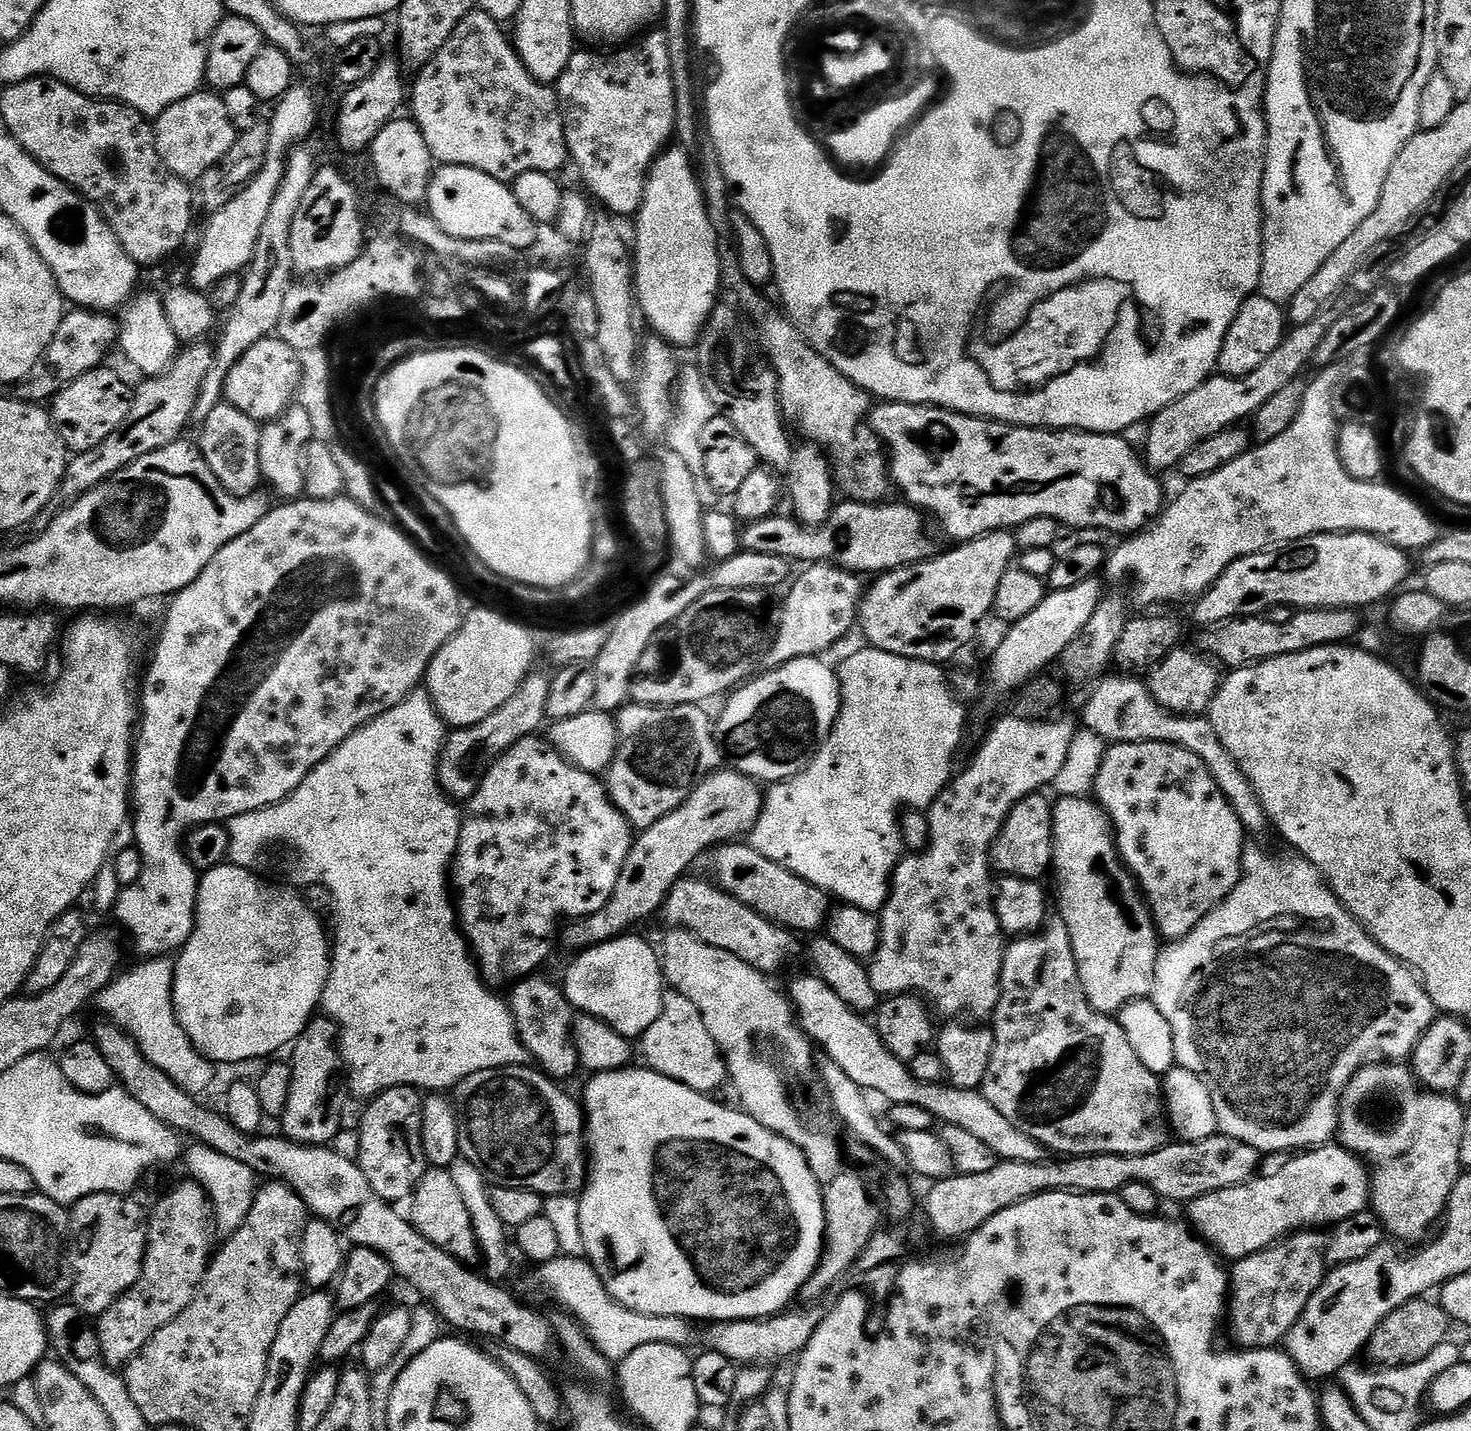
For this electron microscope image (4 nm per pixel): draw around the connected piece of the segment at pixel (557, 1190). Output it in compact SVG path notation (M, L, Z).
M517 1066L514 1068L491 1068L482 1070L478 1074L470 1074L461 1084L454 1089L454 1100L458 1105L460 1118L460 1154L463 1159L470 1161L483 1174L489 1185L497 1188L521 1188L522 1190L534 1190L534 1194L543 1196L566 1196L576 1194L583 1189L586 1177L590 1171L589 1161L586 1159L586 1125L581 1105L576 1104L563 1092L561 1085L552 1077L544 1075L543 1072L532 1066Z

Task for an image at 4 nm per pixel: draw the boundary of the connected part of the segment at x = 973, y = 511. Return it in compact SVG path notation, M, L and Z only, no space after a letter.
M880 402L871 409L870 428L884 439L886 459L890 469L890 480L900 487L900 492L907 503L919 508L921 512L932 516L940 523L940 528L952 539L952 542L977 540L987 532L1014 530L1022 522L1030 522L1030 518L1054 518L1061 525L1077 530L1084 528L1101 528L1104 532L1124 532L1135 534L1143 532L1165 507L1164 488L1156 481L1157 473L1124 441L1125 437L1110 432L1077 432L1075 430L1053 430L1050 428L1017 428L1010 424L1001 424L998 420L986 420L982 416L967 416L961 412L952 412L948 408L937 408L935 404L897 404Z

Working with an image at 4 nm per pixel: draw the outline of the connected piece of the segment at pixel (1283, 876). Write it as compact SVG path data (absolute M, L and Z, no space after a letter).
M1249 843L1245 847L1238 886L1234 886L1231 894L1213 912L1206 914L1206 918L1202 918L1190 934L1161 947L1150 997L1158 1010L1162 1010L1162 1018L1170 1022L1170 1030L1174 1030L1177 1065L1190 1070L1190 1074L1198 1074L1198 1078L1206 1082L1206 1090L1210 1090L1210 1098L1214 1102L1219 1131L1230 1138L1238 1138L1238 1142L1246 1142L1246 1146L1254 1146L1262 1154L1311 1150L1329 1143L1338 1132L1340 1093L1351 1082L1352 1075L1369 1062L1407 1061L1420 1037L1438 1018L1434 1002L1417 973L1370 938L1366 929L1361 928L1359 922L1344 909L1325 882L1324 875L1309 860L1299 854L1288 855L1292 856L1267 852L1260 844Z

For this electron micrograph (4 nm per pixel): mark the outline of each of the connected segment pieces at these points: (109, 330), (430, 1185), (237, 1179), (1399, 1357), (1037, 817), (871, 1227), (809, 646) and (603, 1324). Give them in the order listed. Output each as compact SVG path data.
M91 310L65 311L62 322L58 322L58 331L54 333L50 357L52 356L52 372L37 370L23 381L18 388L21 400L29 402L48 402L59 389L65 388L70 382L82 378L90 370L101 367L105 363L104 355L118 340L118 324L109 313Z
M429 1167L422 1174L418 1186L412 1191L410 1197L410 1219L412 1225L438 1250L446 1250L456 1260L465 1266L472 1266L481 1259L480 1243L476 1241L476 1231L470 1210L466 1210L466 1202L462 1202L462 1194L454 1182L451 1171L447 1168Z
M189 1143L182 1152L182 1165L189 1177L200 1185L208 1203L212 1206L214 1228L217 1233L231 1234L236 1232L252 1208L258 1187L258 1177L250 1170L250 1166L242 1166L242 1162L234 1162L234 1158L226 1158L226 1154L218 1154L218 1150L208 1148L204 1144Z
M1435 1299L1411 1300L1406 1302L1406 1306L1398 1306L1398 1310L1394 1310L1394 1314L1390 1314L1390 1318L1378 1326L1370 1338L1366 1356L1373 1360L1376 1368L1411 1368L1423 1364L1438 1345L1449 1339L1448 1324L1450 1317Z
M1037 794L1022 798L1006 818L996 841L992 843L990 864L997 873L1016 876L1019 880L1039 881L1052 868L1052 809L1053 801Z
M841 1170L829 1182L823 1185L824 1194L824 1253L821 1254L814 1274L808 1277L806 1286L799 1294L799 1299L806 1302L820 1302L824 1295L855 1269L862 1250L878 1230L880 1222L880 1204L872 1197L868 1184L860 1172Z
M810 564L803 569L805 572L800 577L791 581L787 589L788 597L784 600L784 609L781 607L778 612L778 627L772 645L762 657L762 664L765 669L771 670L782 667L786 662L797 660L803 656L819 657L820 652L832 648L848 631L855 629L858 624L858 613L860 600L866 591L866 584L857 573L847 572L845 568L838 568L834 564Z
M559 1255L548 1264L535 1269L536 1280L544 1287L544 1292L572 1319L577 1320L598 1351L607 1360L619 1362L634 1354L641 1346L669 1344L687 1349L689 1321L682 1316L651 1316L638 1314L622 1306L606 1290L602 1278L588 1263L587 1259Z

